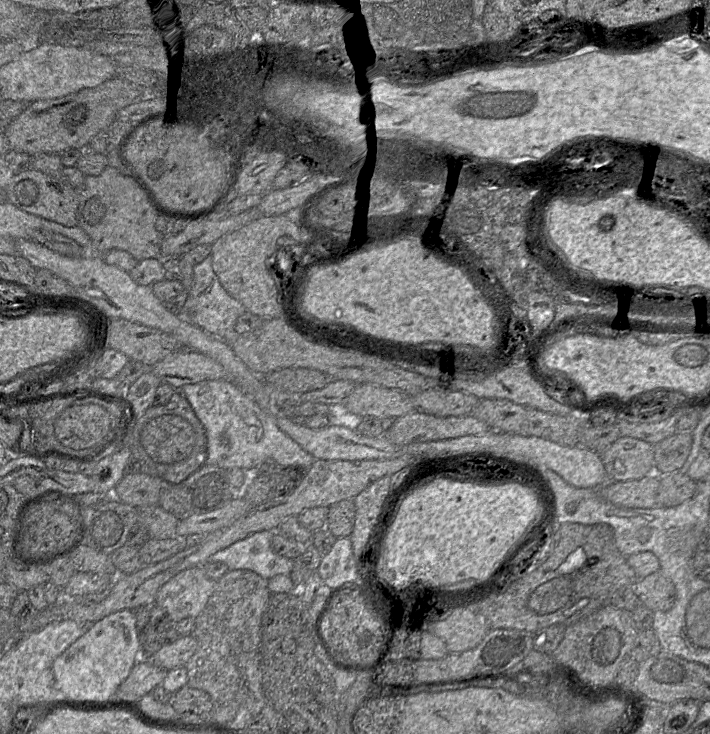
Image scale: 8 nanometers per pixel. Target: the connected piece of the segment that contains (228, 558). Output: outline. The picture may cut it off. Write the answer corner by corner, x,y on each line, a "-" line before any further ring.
276,531
253,533
216,552
208,558
208,562
222,563
229,571
252,571
267,580
279,574
290,574
294,560
273,550
272,539
275,533

